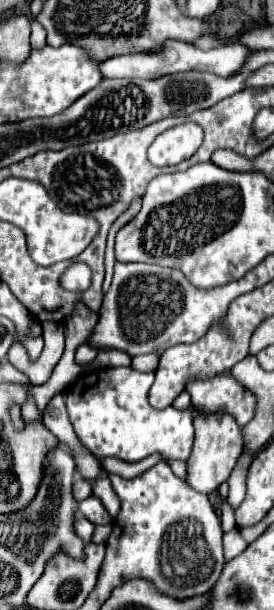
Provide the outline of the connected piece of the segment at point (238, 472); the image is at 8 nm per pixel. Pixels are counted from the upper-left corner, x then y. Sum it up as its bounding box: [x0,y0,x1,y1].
[226,454,254,510]

